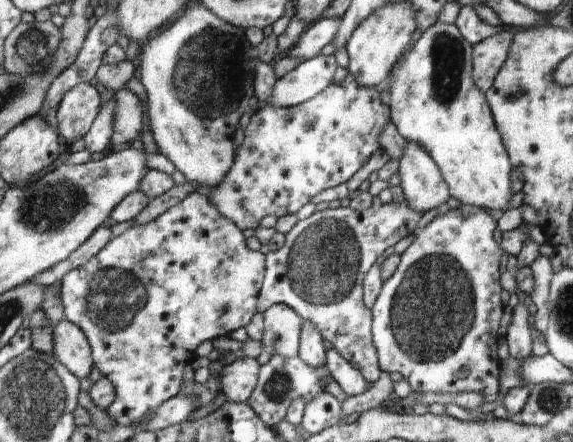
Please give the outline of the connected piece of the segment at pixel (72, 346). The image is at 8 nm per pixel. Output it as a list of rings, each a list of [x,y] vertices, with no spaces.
[[[64,319],[55,326],[56,354],[80,380],[90,378],[96,362],[92,343],[81,326]]]

